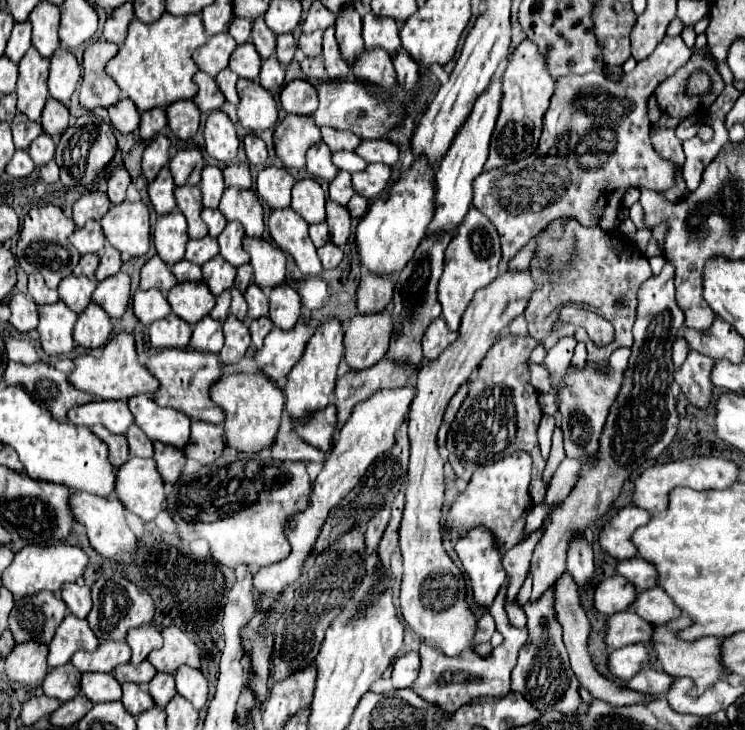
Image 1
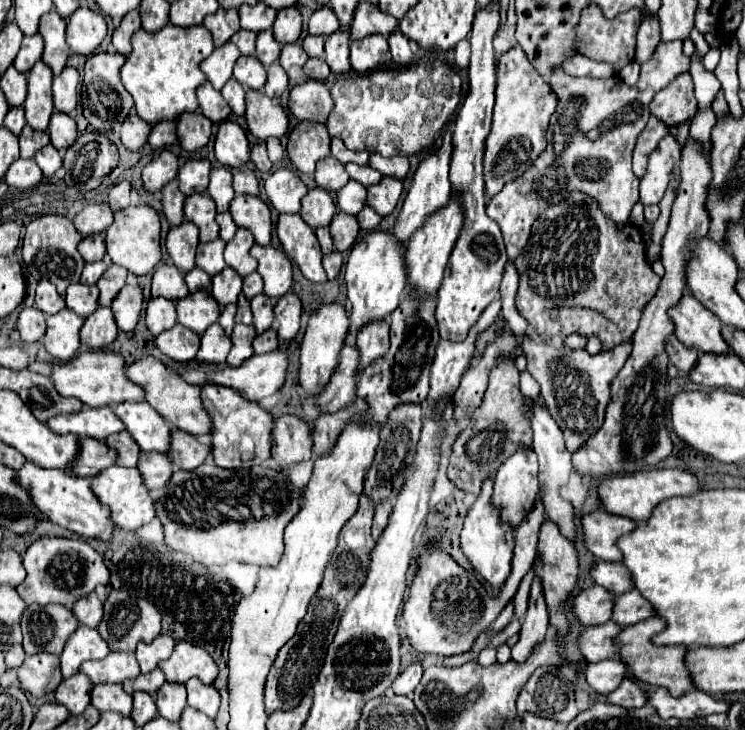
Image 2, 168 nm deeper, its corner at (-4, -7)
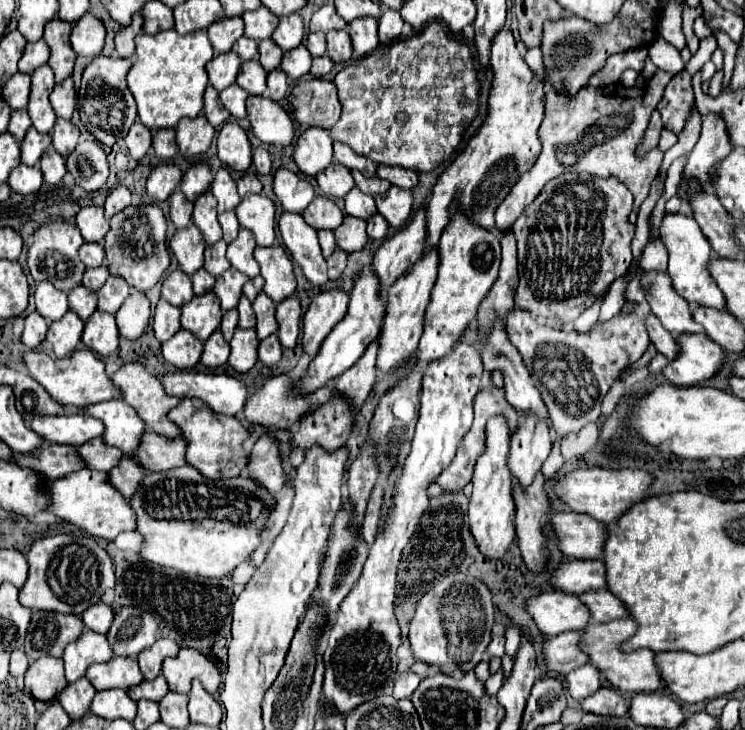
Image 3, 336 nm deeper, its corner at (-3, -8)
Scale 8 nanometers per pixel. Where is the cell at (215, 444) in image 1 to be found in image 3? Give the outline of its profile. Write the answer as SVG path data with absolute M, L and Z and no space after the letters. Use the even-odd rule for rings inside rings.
M146 430L142 436L142 446L132 454L150 472L162 472L168 468L186 466L186 440L166 438L156 432Z

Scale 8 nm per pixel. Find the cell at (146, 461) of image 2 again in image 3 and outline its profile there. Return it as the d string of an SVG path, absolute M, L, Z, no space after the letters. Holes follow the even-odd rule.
M124 456L120 460L120 464L116 468L110 470L110 482L126 496L134 496L134 488L138 488L138 484L142 484L142 476L146 476L148 472L142 468L142 464L138 464L138 460L134 460L134 456Z

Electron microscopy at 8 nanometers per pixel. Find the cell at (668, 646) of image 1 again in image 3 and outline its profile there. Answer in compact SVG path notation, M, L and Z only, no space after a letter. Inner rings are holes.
M630 618L612 620L608 624L588 624L584 628L582 648L590 656L590 664L594 664L602 676L620 692L632 694L632 692L664 692L662 680L658 680L658 668L654 668L654 656L656 652L650 650L636 650L636 652L622 652L622 644L634 636L634 630L638 630L638 624Z

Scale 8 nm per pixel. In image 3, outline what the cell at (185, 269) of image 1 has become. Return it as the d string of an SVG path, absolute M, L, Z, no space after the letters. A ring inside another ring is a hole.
M200 268L190 278L192 278L192 286L194 286L196 294L204 294L204 292L210 292L214 288L214 276L210 276L204 268Z

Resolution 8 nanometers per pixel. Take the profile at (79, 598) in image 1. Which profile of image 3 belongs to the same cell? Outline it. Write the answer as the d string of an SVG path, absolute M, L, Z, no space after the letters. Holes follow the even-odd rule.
M104 602L92 604L90 608L86 608L86 612L82 612L82 622L88 630L94 630L98 634L106 634L112 624L112 608Z

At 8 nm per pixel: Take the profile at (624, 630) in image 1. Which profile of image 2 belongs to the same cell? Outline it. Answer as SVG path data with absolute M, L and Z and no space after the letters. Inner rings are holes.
M603 623L597 627L587 627L579 635L579 651L587 663L603 661L615 657L615 647L611 647L611 639L615 637L615 631L621 627L617 623Z

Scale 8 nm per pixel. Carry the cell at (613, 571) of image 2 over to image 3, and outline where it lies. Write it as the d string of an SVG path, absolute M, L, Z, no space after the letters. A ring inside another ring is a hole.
M570 560L564 562L552 576L556 590L582 594L594 588L606 588L604 560Z

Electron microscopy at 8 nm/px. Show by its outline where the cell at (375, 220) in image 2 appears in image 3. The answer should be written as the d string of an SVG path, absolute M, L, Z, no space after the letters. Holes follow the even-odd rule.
M380 214L370 216L370 218L366 220L366 224L368 224L368 236L374 238L374 240L384 238L386 232L388 232L388 224L386 224L386 220L384 220Z

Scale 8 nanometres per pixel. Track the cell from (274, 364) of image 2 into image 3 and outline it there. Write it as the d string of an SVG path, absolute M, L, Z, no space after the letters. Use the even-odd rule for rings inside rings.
M178 372L162 380L166 392L178 398L200 398L214 412L240 416L248 400L248 388L230 374L216 372Z

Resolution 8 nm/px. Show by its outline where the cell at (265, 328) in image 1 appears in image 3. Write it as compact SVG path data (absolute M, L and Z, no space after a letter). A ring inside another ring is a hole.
M270 334L266 340L260 340L258 358L260 358L266 366L274 366L274 364L282 358L282 344L280 344L280 340L278 340L276 334Z

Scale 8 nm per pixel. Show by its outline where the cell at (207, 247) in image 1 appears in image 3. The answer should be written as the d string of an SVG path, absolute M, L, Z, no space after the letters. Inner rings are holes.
M224 240L216 242L214 246L206 246L206 252L204 252L204 270L210 272L212 276L220 276L224 270L228 270L230 262L226 260L224 254L226 254L226 242Z

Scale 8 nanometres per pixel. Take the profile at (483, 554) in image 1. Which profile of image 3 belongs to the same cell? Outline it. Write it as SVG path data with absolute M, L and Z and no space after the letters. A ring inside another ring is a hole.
M492 416L486 426L486 452L478 458L476 470L474 470L474 490L470 496L470 532L474 536L474 544L488 560L500 560L506 556L508 548L516 542L516 526L514 526L514 514L516 504L512 498L512 478L506 468L506 456L508 456L508 424L504 416Z

